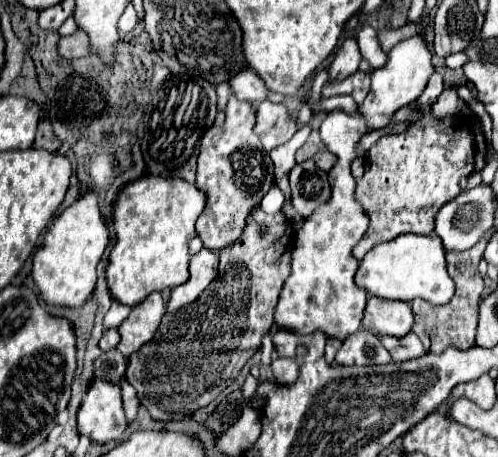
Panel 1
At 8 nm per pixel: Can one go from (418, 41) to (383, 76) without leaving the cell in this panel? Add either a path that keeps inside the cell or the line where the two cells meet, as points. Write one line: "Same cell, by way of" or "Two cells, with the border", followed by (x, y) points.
Same cell, by way of (405, 64)

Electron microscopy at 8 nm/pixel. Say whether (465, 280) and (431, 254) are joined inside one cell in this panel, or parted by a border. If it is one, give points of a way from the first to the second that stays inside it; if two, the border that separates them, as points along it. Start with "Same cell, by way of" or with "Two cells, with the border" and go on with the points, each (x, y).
Two cells, with the border (411, 304), (414, 299), (425, 299), (434, 305), (440, 306), (452, 300), (455, 293), (455, 281), (448, 273), (445, 254)

